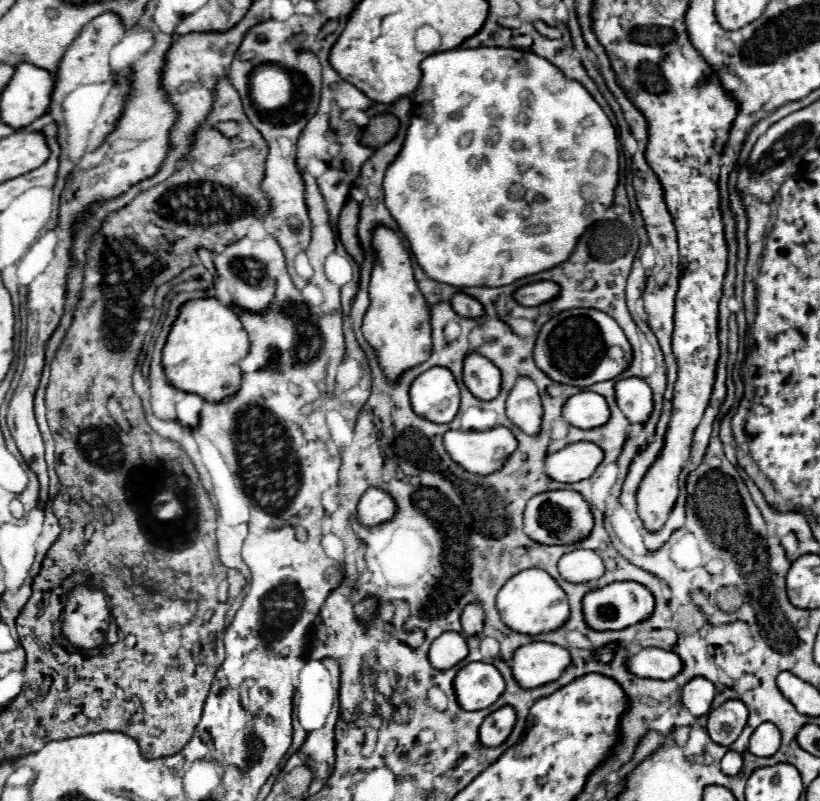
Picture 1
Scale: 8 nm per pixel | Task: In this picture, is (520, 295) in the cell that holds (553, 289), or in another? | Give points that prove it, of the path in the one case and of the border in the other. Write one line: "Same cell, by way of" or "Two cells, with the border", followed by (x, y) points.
Same cell, by way of (521, 293)

